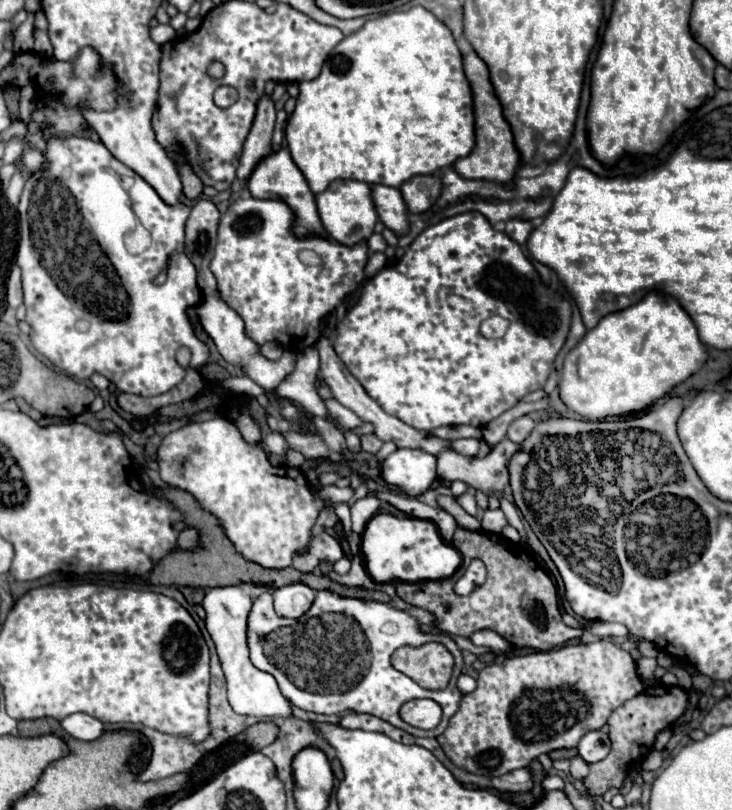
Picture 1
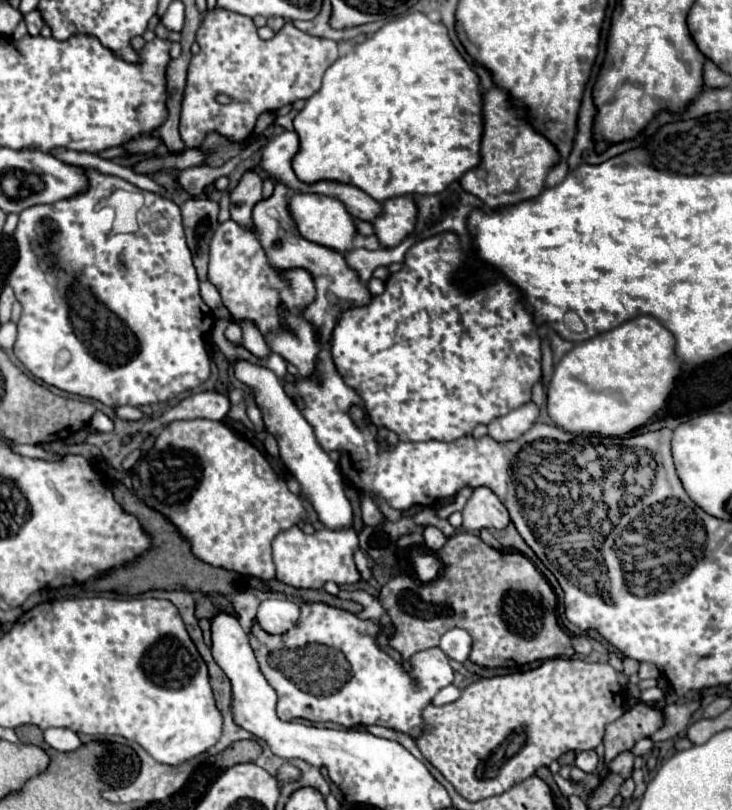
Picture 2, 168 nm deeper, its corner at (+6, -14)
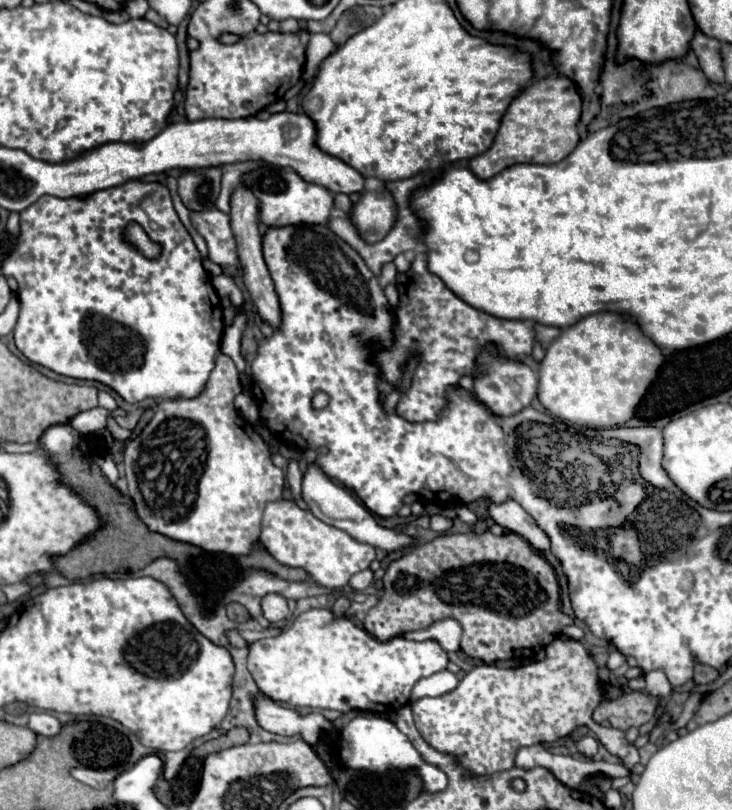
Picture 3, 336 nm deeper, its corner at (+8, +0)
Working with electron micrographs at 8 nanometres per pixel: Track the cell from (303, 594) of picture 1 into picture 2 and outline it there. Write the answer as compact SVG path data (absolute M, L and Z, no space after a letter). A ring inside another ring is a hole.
M264 600L256 614L260 626L268 634L284 634L286 630L294 628L300 618L300 604L292 600Z

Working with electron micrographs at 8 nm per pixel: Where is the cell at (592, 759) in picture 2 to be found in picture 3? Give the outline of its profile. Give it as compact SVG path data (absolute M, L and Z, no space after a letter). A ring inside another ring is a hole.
M584 736L584 738L580 738L580 740L576 742L576 748L578 748L578 752L580 752L582 756L592 758L592 756L598 752L598 740L592 738L592 736Z

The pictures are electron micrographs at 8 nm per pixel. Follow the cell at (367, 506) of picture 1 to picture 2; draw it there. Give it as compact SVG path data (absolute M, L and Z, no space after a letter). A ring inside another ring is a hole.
M298 526L282 532L272 542L276 578L294 588L322 588L324 582L332 580L336 584L354 584L360 574L354 566L354 553L358 549L358 536L354 528L350 530L316 531L316 534L304 534Z

